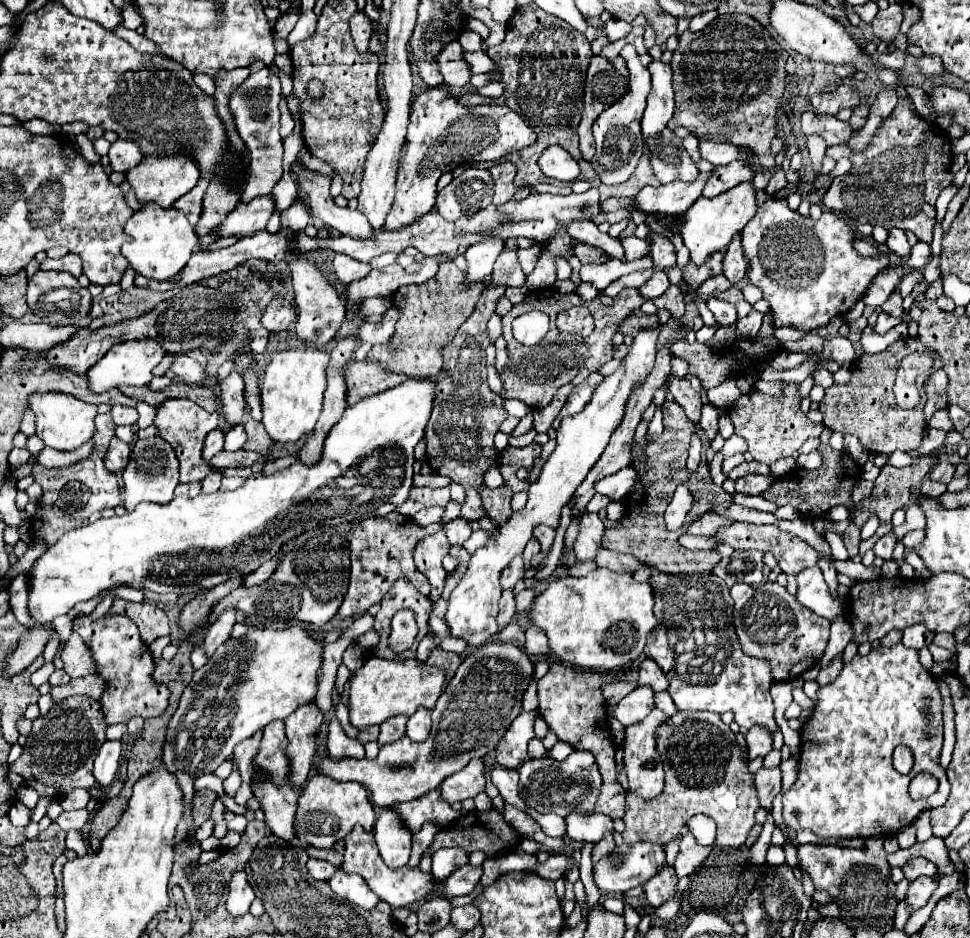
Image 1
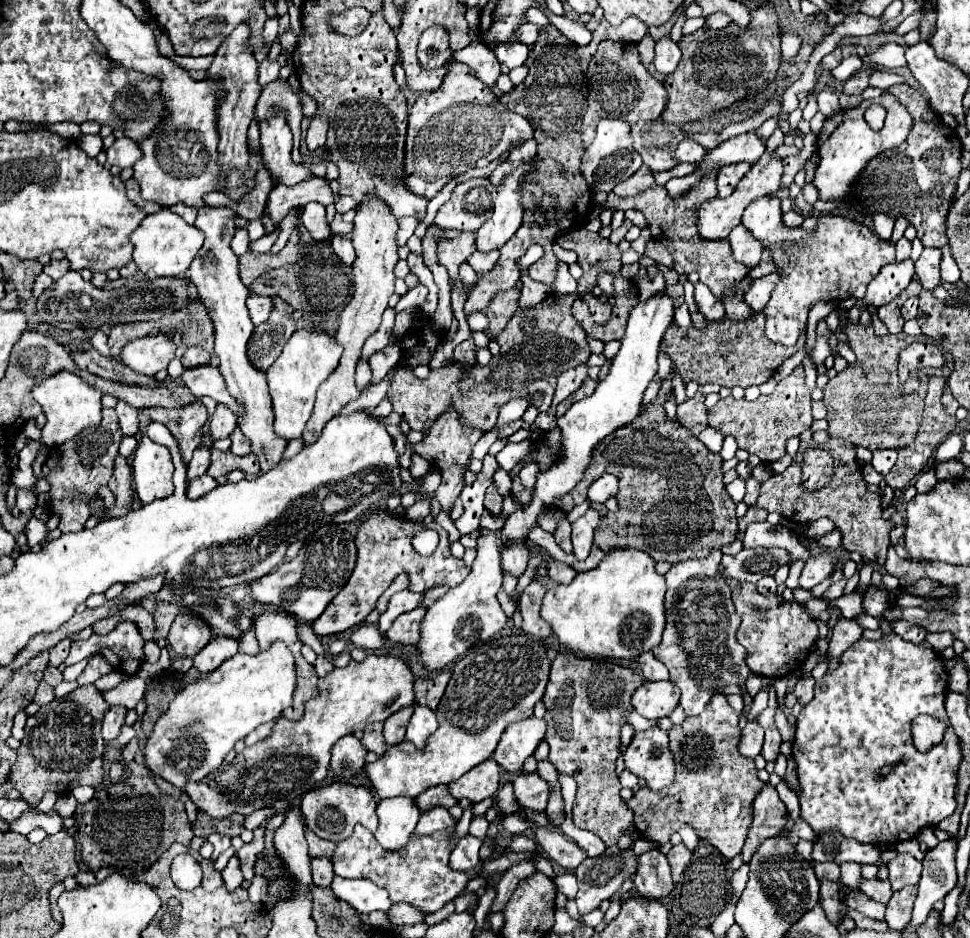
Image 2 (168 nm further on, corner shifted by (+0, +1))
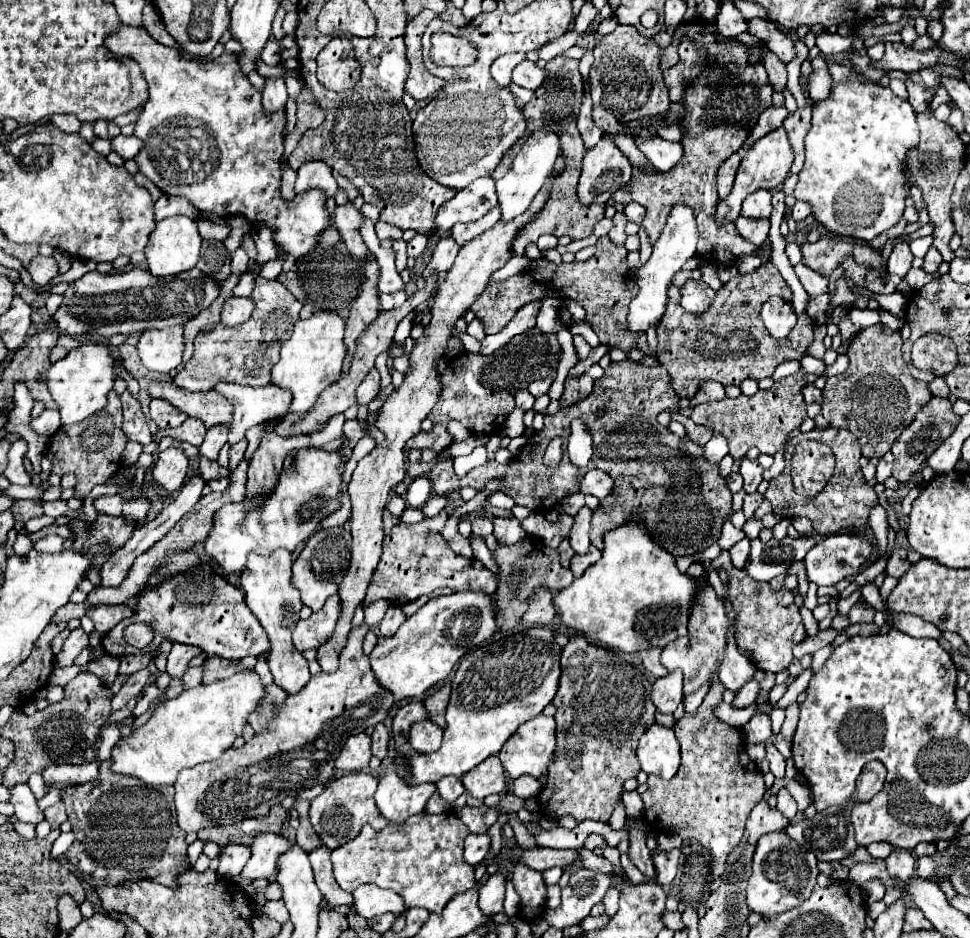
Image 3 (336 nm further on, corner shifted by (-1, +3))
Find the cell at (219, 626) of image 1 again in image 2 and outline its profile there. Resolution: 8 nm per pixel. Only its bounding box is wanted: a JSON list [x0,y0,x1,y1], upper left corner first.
[194,636,240,672]

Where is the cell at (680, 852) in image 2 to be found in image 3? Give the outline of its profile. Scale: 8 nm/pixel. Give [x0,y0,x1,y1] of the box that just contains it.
[653,850,681,886]

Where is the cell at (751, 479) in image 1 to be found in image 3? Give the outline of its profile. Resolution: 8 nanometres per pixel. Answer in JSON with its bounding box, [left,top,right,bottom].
[743,492,763,518]

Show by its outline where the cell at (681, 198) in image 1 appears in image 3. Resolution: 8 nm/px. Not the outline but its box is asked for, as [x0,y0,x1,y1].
[747,106,787,146]

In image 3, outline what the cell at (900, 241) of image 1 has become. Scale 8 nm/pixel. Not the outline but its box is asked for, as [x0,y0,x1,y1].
[887,242,913,276]

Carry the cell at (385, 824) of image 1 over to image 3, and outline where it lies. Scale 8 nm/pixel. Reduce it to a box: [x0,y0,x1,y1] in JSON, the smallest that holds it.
[375,764,435,826]

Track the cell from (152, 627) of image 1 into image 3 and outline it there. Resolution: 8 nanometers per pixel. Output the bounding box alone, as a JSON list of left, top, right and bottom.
[87,604,135,634]

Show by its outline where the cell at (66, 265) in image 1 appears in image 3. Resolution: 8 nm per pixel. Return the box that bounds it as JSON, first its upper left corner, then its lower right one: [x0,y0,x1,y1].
[27,256,59,286]

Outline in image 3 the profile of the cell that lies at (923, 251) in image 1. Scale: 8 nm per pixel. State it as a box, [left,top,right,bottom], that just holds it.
[923,246,943,274]

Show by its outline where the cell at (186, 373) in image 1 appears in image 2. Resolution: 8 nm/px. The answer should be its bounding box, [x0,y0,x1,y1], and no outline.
[182,366,242,416]

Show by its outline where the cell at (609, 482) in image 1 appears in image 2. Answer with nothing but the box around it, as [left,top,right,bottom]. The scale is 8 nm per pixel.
[588,476,618,502]

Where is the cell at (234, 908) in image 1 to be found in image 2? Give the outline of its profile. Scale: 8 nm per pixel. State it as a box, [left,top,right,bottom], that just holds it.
[222,856,244,892]

